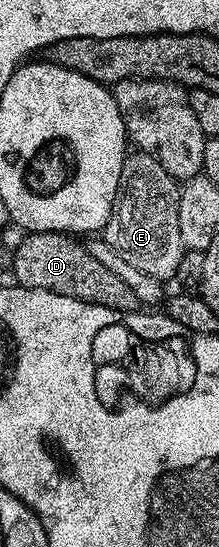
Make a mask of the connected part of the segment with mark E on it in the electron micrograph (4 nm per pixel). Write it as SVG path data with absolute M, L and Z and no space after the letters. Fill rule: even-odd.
M131 153L123 162L115 204L101 238L136 269L162 281L172 278L181 265L184 245L179 224L181 187L154 154Z

